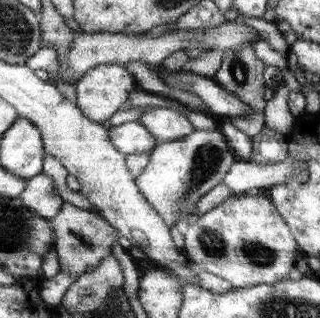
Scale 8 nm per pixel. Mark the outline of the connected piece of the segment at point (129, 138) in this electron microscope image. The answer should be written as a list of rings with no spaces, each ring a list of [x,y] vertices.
[[[138,120],[126,122],[121,126],[112,126],[109,130],[110,141],[123,154],[151,154],[157,144],[154,136]]]

